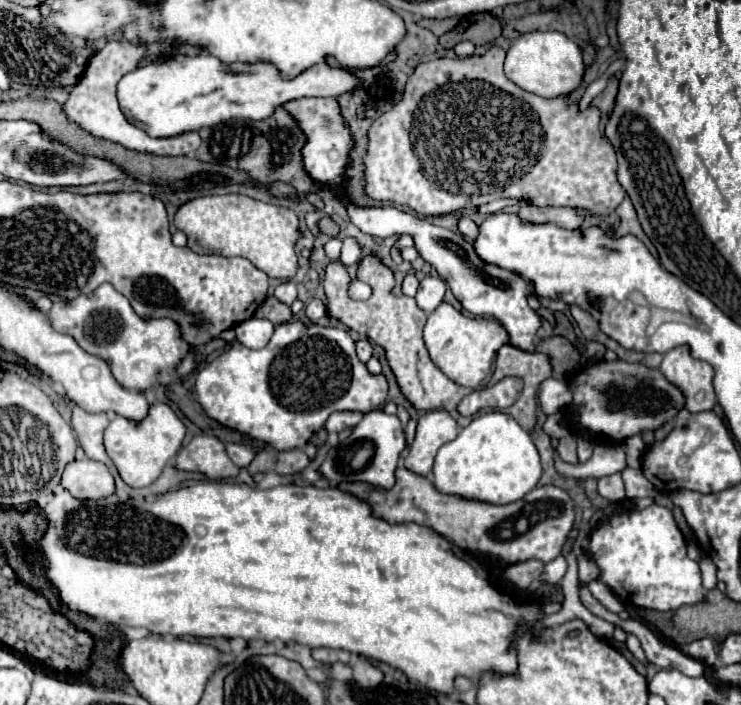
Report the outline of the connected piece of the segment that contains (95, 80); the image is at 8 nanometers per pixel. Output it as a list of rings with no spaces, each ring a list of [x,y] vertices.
[[[128,39],[108,41],[88,61],[84,75],[80,77],[80,83],[76,83],[72,87],[70,99],[64,103],[64,111],[66,111],[68,119],[80,123],[86,131],[92,131],[92,135],[116,141],[128,149],[154,153],[154,155],[192,155],[200,147],[198,131],[186,131],[186,133],[180,133],[174,137],[150,137],[142,127],[128,121],[118,105],[118,97],[116,97],[118,81],[126,73],[132,73],[138,69],[138,63],[146,57],[146,51],[148,51],[148,47],[144,41],[140,41],[140,43],[132,43]]]

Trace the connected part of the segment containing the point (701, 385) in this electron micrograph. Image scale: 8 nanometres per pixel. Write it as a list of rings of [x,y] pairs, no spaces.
[[[676,347],[664,353],[660,371],[672,385],[676,385],[684,393],[688,411],[698,413],[714,407],[716,403],[716,395],[712,389],[714,369],[706,361],[692,359],[688,347]]]

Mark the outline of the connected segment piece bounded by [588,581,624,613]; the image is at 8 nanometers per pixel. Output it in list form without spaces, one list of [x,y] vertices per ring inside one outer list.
[[[592,581],[592,583],[588,583],[588,589],[590,589],[590,593],[608,609],[608,611],[612,611],[612,613],[620,613],[622,609],[624,609],[624,605],[622,605],[622,601],[610,591],[610,587],[606,587],[604,583],[600,583],[600,581]]]

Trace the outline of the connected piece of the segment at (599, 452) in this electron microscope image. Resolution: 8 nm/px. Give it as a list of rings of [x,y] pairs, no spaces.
[[[551,437],[552,446],[554,449],[555,467],[560,475],[568,475],[568,477],[606,477],[612,473],[620,473],[626,467],[626,457],[624,451],[618,443],[598,443],[594,447],[594,455],[586,461],[586,463],[578,463],[578,465],[570,465],[564,463],[557,454],[557,446],[559,440]]]

